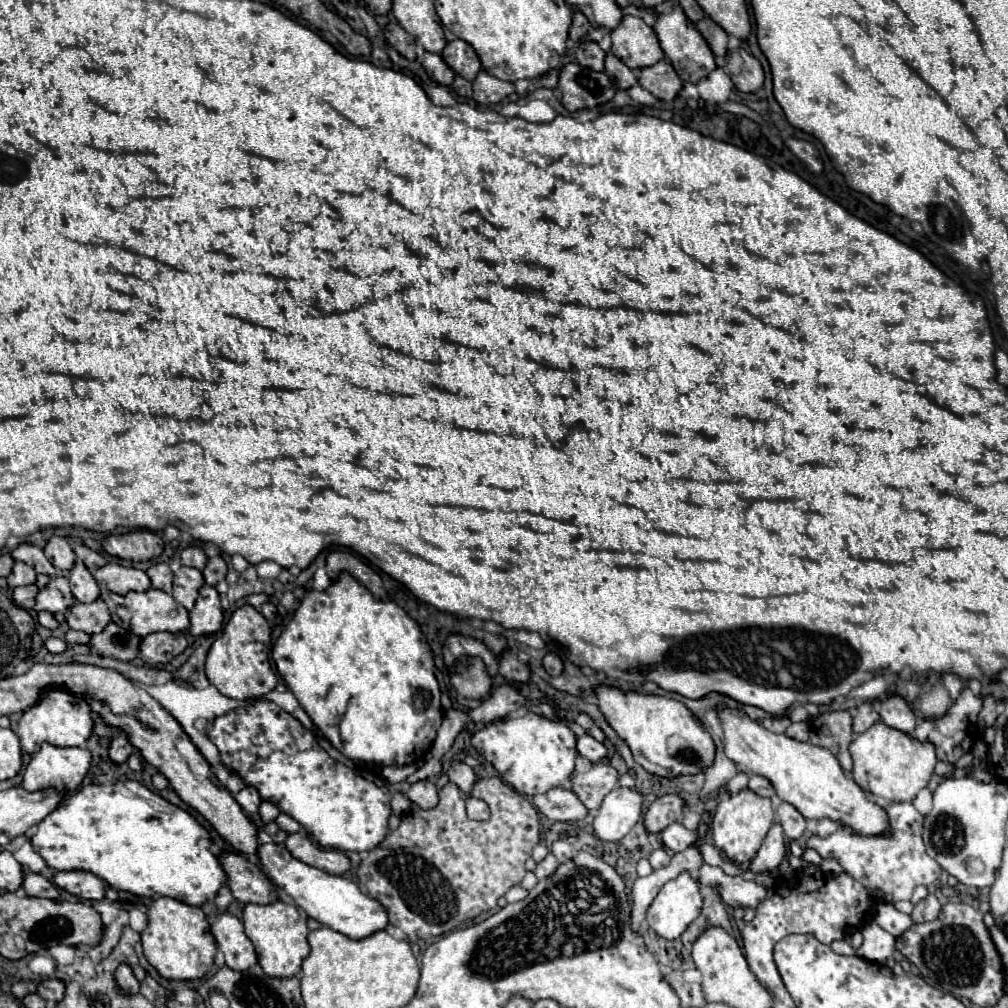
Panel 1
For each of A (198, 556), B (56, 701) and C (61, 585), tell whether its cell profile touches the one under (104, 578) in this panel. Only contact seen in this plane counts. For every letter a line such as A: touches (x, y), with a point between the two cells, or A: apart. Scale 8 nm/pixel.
A: apart
B: apart
C: apart

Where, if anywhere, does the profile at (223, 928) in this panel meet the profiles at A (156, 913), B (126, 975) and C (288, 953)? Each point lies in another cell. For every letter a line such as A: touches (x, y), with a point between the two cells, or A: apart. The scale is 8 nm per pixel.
A: touches (212, 935)
B: apart
C: touches (249, 939)

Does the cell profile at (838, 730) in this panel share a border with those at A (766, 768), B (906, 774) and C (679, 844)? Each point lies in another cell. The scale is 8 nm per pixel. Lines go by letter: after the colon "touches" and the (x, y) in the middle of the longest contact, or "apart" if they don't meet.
A: touches (831, 753)
B: touches (850, 754)
C: apart

